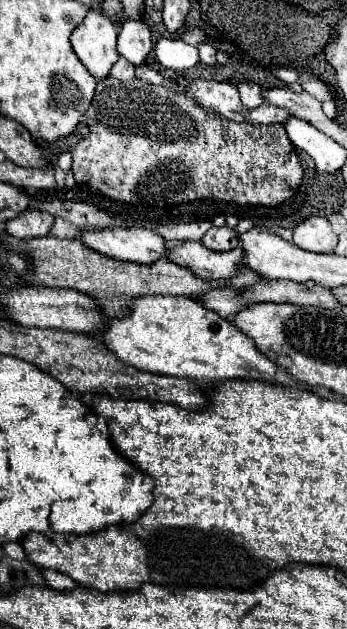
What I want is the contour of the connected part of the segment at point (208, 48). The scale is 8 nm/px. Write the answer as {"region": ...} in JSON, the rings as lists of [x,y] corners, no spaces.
{"region":[[[204,39],[202,43],[198,43],[200,49],[200,61],[206,65],[216,65],[216,49]]]}

